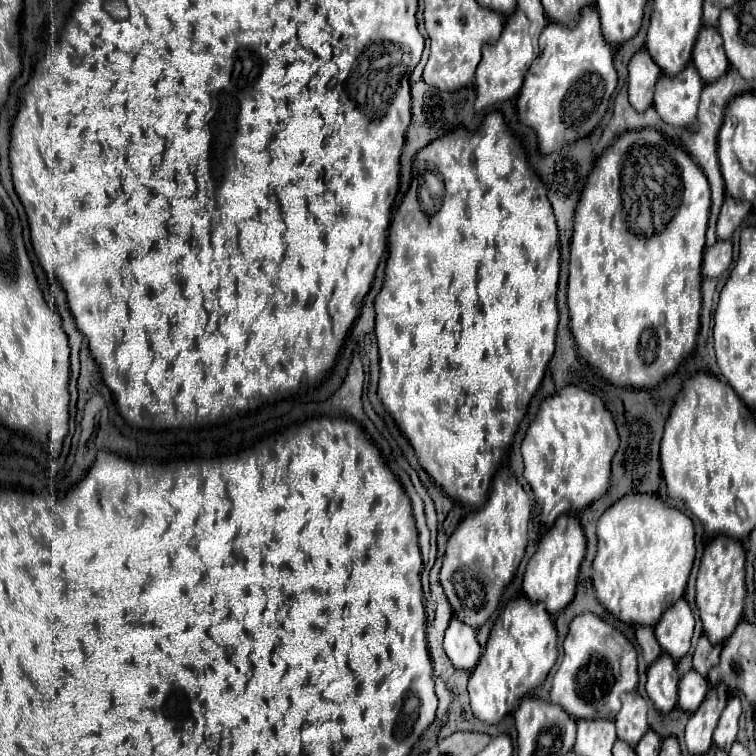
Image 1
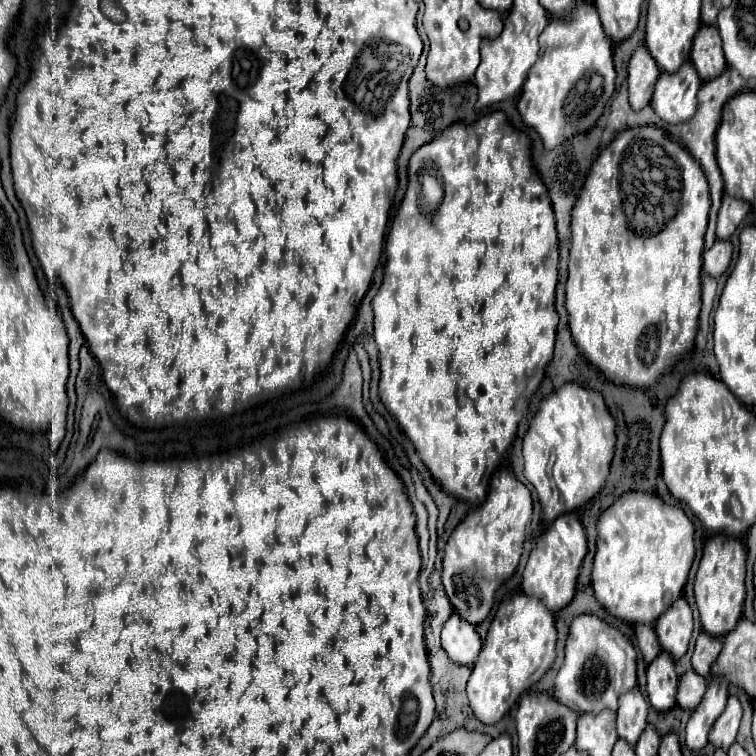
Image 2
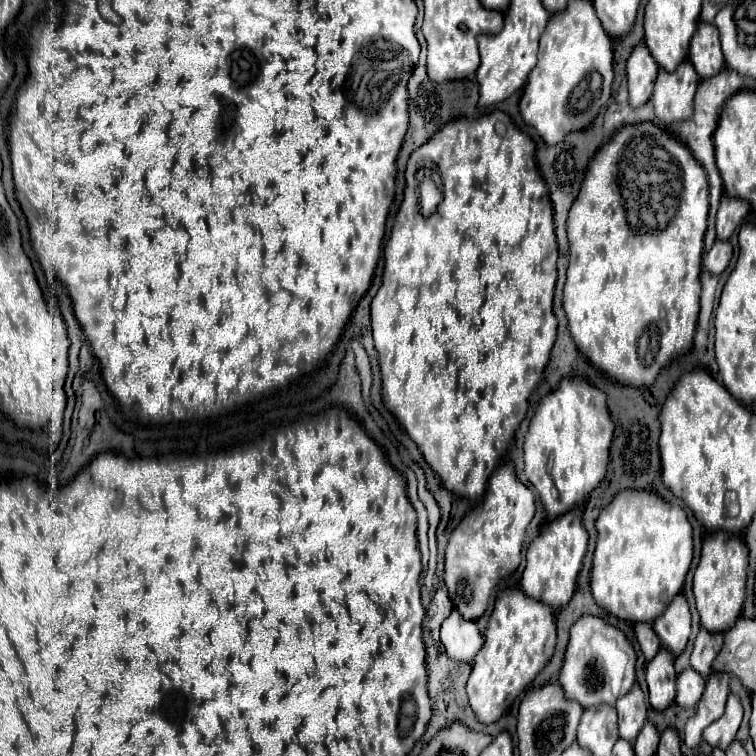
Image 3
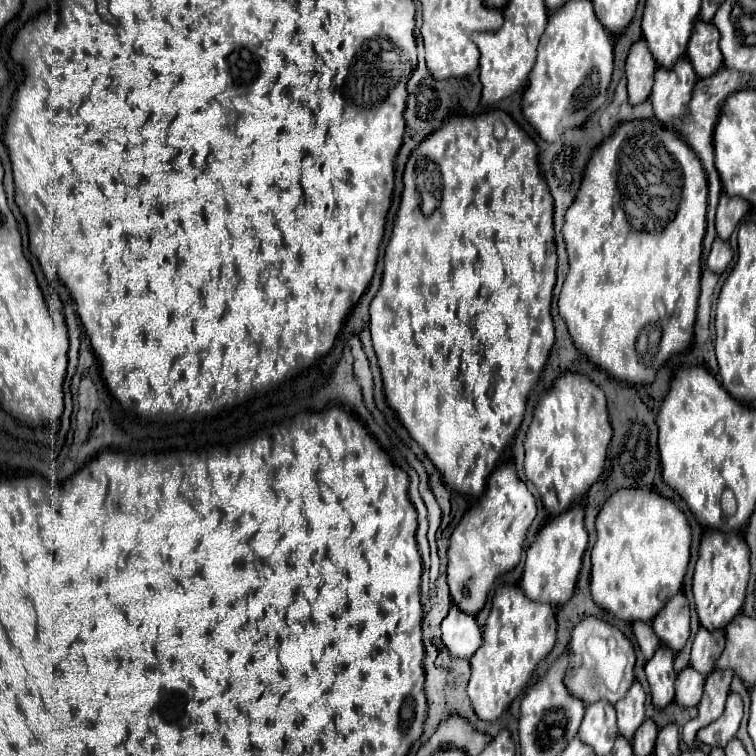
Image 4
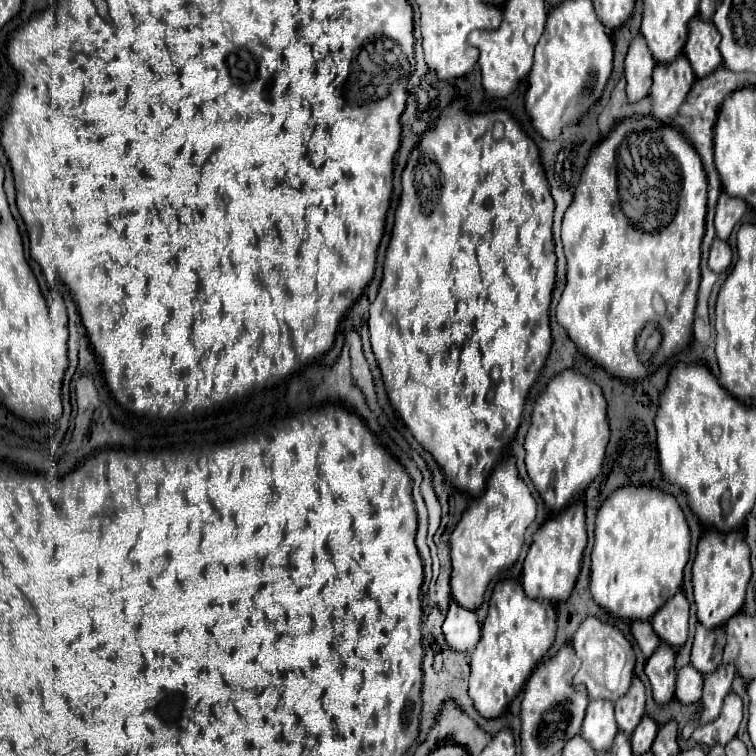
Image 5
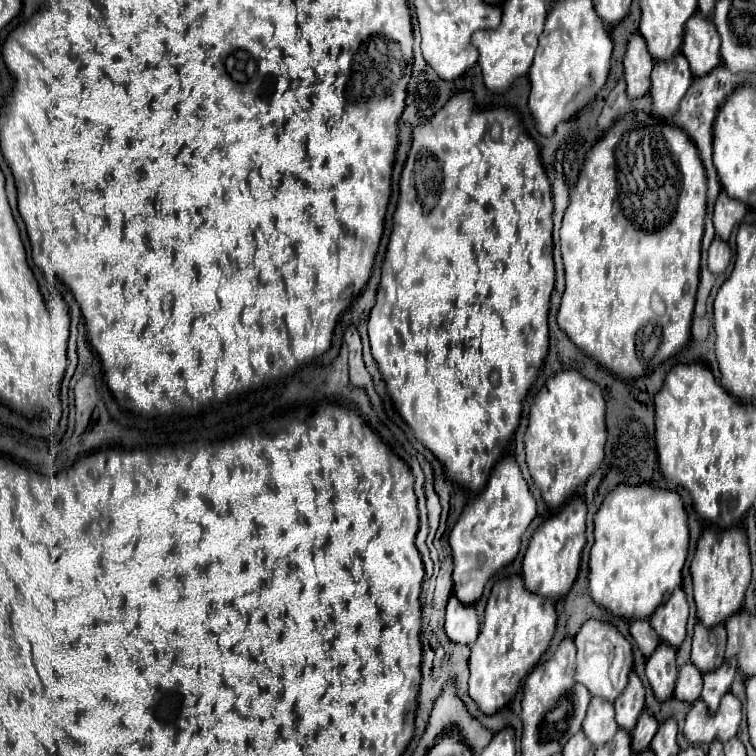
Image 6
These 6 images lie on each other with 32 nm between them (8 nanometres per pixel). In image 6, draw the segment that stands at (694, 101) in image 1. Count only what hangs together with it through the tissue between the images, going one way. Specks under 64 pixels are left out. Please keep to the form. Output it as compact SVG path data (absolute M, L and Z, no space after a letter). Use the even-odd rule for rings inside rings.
M680 52L672 60L656 60L650 88L650 94L654 98L652 114L662 116L664 120L672 118L690 84L692 72L688 60Z

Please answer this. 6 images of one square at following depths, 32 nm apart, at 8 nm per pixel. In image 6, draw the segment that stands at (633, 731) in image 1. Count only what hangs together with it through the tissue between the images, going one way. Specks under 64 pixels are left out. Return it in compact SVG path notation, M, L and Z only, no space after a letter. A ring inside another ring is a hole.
M634 670L628 674L628 684L624 692L614 700L614 708L616 708L618 726L632 730L644 708L644 686Z

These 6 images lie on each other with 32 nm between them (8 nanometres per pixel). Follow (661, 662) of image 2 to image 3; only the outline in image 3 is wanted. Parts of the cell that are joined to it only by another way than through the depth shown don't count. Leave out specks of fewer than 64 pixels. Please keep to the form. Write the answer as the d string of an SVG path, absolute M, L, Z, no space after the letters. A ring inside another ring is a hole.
M660 648L660 652L646 666L646 680L650 690L650 704L656 710L668 708L676 696L676 670L672 652L664 652L664 648Z

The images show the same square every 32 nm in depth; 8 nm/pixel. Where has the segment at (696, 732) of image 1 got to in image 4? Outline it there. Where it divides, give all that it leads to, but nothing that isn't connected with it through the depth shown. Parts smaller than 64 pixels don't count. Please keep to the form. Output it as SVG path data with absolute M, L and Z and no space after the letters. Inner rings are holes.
M714 670L714 672L710 672L706 676L704 696L702 696L702 700L698 704L698 718L690 720L682 730L682 738L684 738L684 742L688 746L692 746L692 742L696 740L696 732L700 728L714 722L722 714L726 696L730 692L732 676L734 676L734 672L728 672L728 670Z

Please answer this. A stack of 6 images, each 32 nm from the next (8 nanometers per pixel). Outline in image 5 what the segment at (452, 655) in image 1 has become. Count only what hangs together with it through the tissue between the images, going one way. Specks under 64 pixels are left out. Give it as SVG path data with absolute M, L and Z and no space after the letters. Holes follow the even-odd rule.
M456 600L450 602L446 620L442 624L442 632L446 642L460 652L470 652L480 638L480 624L476 618L476 612L468 612L466 608L460 608Z

